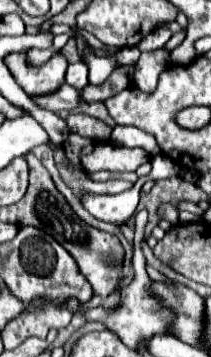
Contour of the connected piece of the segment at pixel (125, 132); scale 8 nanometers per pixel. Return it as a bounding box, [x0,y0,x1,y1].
[110,126,160,156]

